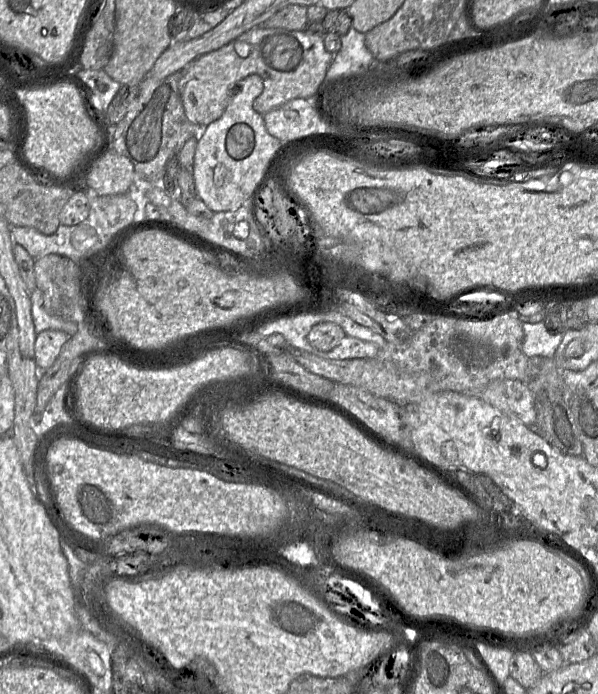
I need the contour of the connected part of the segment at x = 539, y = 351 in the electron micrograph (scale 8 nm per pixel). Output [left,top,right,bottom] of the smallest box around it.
[521,322,564,358]

